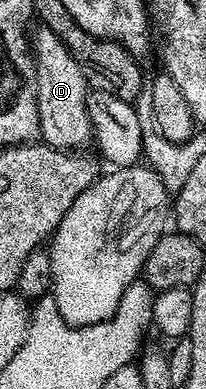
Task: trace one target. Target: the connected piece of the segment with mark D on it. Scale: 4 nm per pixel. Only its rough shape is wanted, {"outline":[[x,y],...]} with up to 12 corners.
{"outline":[[32,33],[39,136],[84,149],[88,77],[57,35]]}

